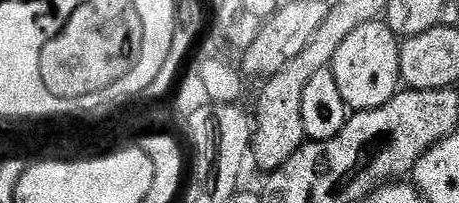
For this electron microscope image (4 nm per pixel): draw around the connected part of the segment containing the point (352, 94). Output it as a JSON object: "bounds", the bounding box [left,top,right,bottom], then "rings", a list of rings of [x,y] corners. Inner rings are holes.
{"bounds":[328,20,402,111],"rings":[[[384,20],[360,24],[360,28],[356,28],[356,32],[349,34],[348,40],[344,40],[344,44],[340,44],[340,48],[336,51],[334,59],[330,61],[328,69],[336,76],[340,96],[344,96],[346,105],[351,111],[380,108],[384,104],[388,104],[388,100],[392,100],[394,94],[399,93],[402,82],[399,45],[399,38],[392,32],[392,28],[388,28],[388,24]]]}

